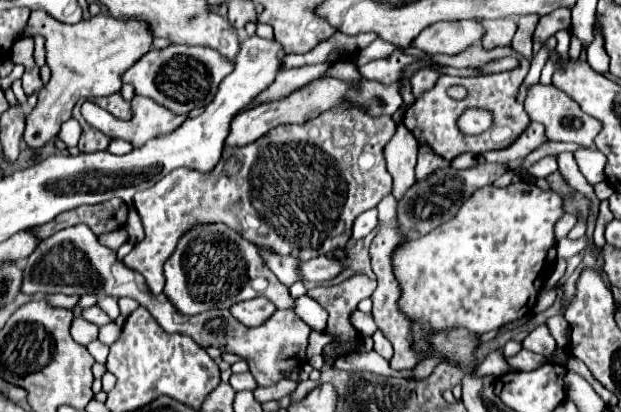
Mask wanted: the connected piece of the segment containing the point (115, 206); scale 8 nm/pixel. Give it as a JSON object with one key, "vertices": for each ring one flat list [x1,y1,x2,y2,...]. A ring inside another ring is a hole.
{"vertices":[[113,198,109,202,101,202,101,204,93,204,93,206,79,206,69,212,63,212,55,220,51,220,49,224,33,228,33,232,41,240,45,240,53,232,57,232,61,226,87,224,95,234,103,234,103,232,111,232,111,230,121,228,125,224,125,218,127,218,125,202,119,198]]}

